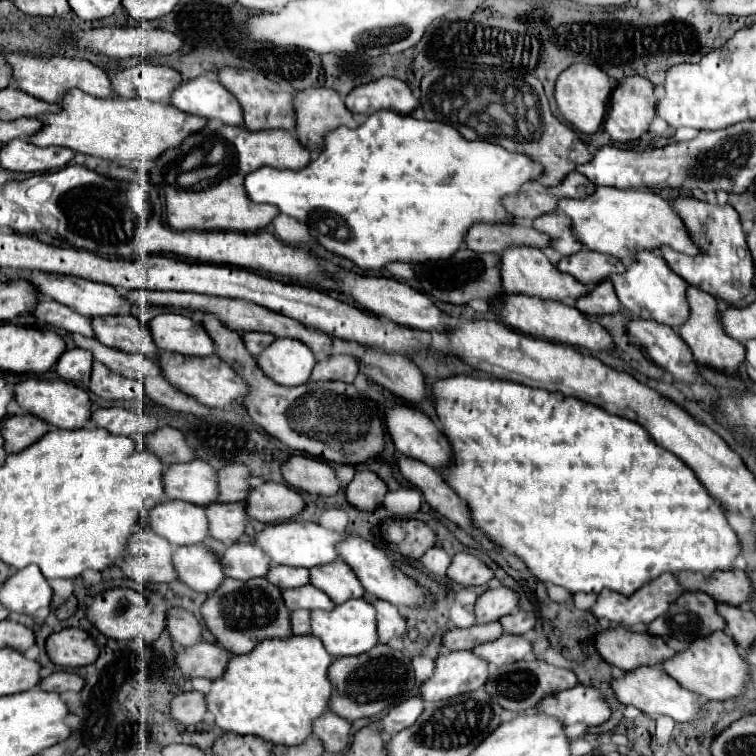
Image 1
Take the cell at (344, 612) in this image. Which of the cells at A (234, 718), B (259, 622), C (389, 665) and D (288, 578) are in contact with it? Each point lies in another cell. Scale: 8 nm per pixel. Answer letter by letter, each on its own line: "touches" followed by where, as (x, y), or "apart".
A: touches (322, 643)
B: apart
C: touches (359, 653)
D: apart

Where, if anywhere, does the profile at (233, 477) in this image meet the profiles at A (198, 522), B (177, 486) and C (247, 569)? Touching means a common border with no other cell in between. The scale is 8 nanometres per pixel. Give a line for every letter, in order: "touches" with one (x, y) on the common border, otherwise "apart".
A: apart
B: touches (219, 486)
C: apart

